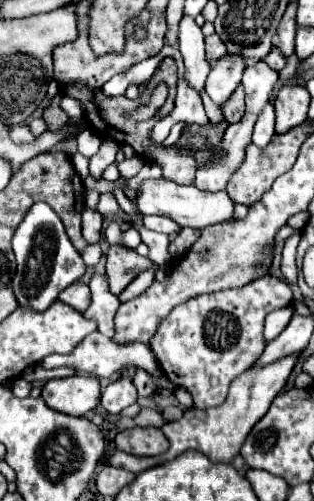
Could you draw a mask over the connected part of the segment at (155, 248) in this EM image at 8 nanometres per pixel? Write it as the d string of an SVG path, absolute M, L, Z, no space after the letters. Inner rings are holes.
M141 217L131 219L131 223L139 227L141 239L143 239L143 243L149 247L149 259L153 259L155 265L159 265L159 267L165 265L165 263L169 263L172 258L168 252L168 246L170 243L169 237L165 234L145 229Z

